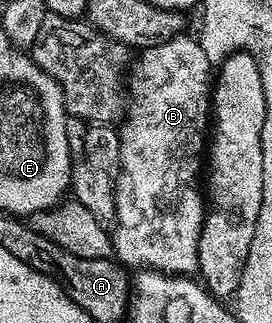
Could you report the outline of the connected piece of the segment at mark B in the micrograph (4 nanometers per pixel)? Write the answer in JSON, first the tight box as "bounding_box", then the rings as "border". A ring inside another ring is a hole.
{"bounding_box":[111,34,215,276],"border":[[[180,34],[142,47],[128,69],[127,111],[123,117],[125,125],[119,128],[121,155],[113,194],[115,223],[111,228],[113,251],[122,265],[133,270],[153,269],[178,276],[198,271],[197,247],[207,211],[203,195],[203,157],[211,128],[215,83],[214,65],[210,64],[200,39],[193,37],[192,40],[187,35]]]}

